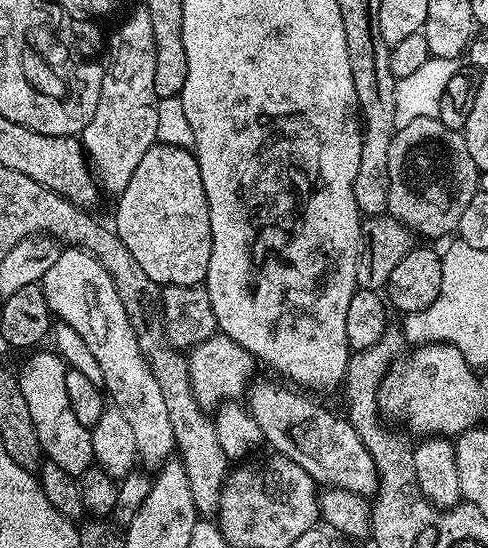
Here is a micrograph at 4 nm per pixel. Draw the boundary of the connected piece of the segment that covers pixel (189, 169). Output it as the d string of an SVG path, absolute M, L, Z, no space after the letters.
M162 143L153 144L151 150L143 154L139 166L135 166L131 182L127 182L116 200L117 213L113 216L112 227L123 245L131 250L132 257L143 266L144 273L149 278L160 286L200 285L204 281L207 266L211 262L211 218L197 158L190 149Z

